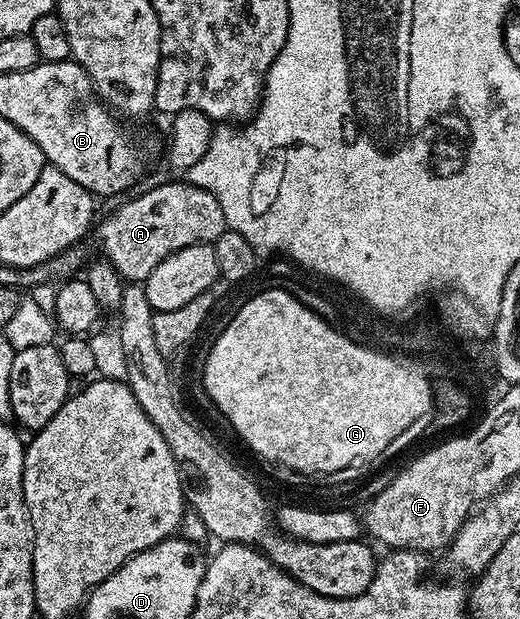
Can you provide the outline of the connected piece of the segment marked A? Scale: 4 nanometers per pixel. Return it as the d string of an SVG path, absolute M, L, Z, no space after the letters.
M187 181L160 183L135 195L128 197L133 199L125 198L125 203L101 223L99 220L94 231L108 254L105 255L107 262L112 263L120 278L128 283L143 284L170 253L178 253L178 249L186 249L186 245L213 243L226 230L222 205L218 205L214 193L206 193L206 189Z

